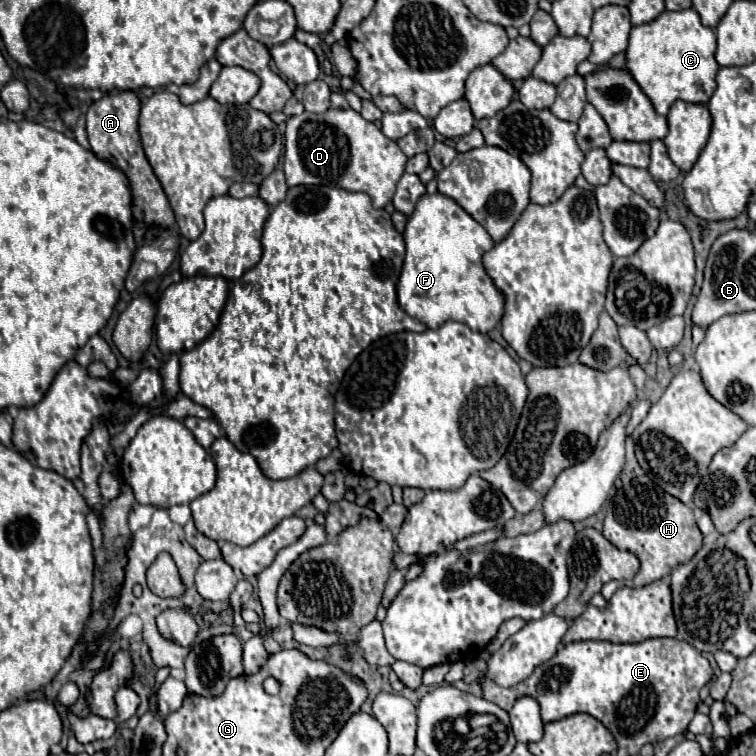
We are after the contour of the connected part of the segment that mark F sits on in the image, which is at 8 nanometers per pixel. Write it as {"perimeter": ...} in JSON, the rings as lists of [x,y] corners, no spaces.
{"perimeter":[[[438,192],[432,196],[430,194],[422,196],[420,202],[416,204],[414,214],[408,218],[404,242],[406,242],[406,258],[396,286],[402,310],[406,310],[412,318],[424,322],[428,328],[440,328],[444,322],[456,320],[468,324],[476,332],[488,334],[500,324],[504,314],[504,296],[494,286],[492,278],[486,274],[482,266],[482,256],[494,246],[494,240],[464,208],[460,208],[452,198],[446,198]]]}

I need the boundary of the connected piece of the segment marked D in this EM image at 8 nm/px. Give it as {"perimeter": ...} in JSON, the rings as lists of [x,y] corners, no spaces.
{"perimeter":[[[330,108],[324,114],[302,112],[286,122],[284,174],[288,186],[338,186],[350,192],[364,192],[372,198],[372,206],[384,208],[394,198],[406,160],[408,158],[394,140],[386,138],[374,122],[364,120],[354,110]]]}

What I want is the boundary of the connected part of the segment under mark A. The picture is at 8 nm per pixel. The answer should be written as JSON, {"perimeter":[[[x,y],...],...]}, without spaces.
{"perimeter":[[[116,92],[116,94],[102,96],[100,100],[92,102],[86,112],[88,140],[92,142],[92,152],[98,158],[110,162],[112,166],[120,168],[126,174],[132,188],[134,218],[138,222],[144,222],[146,226],[172,228],[176,224],[174,212],[142,150],[142,142],[138,134],[138,116],[140,116],[140,98],[134,92]]]}

